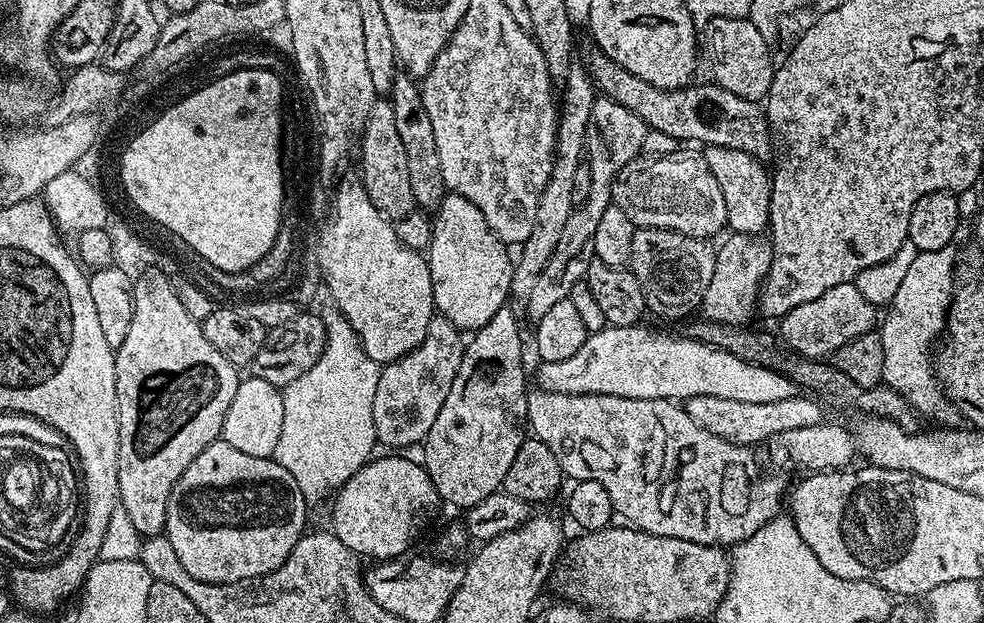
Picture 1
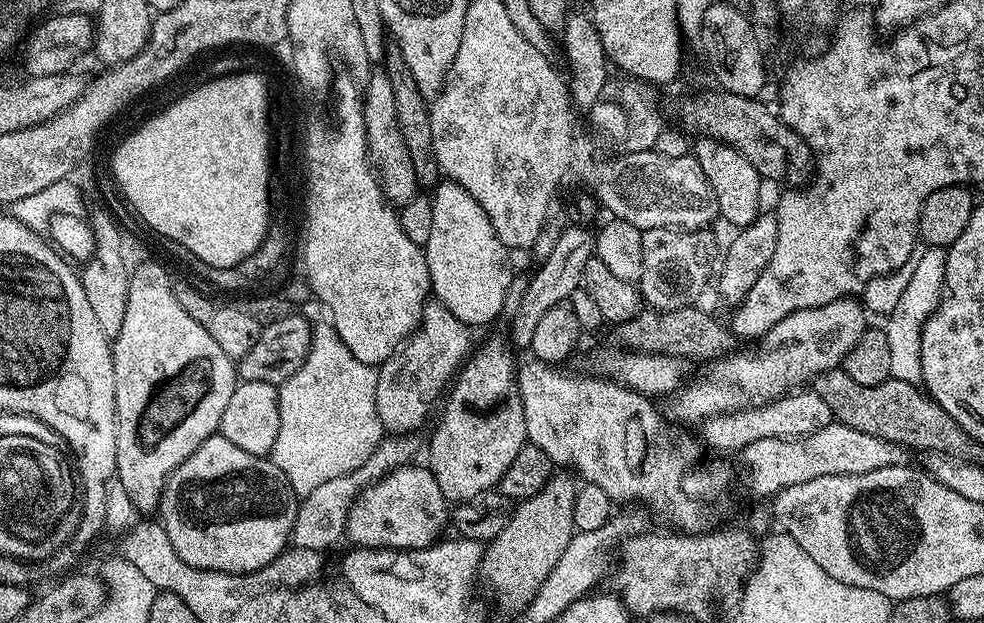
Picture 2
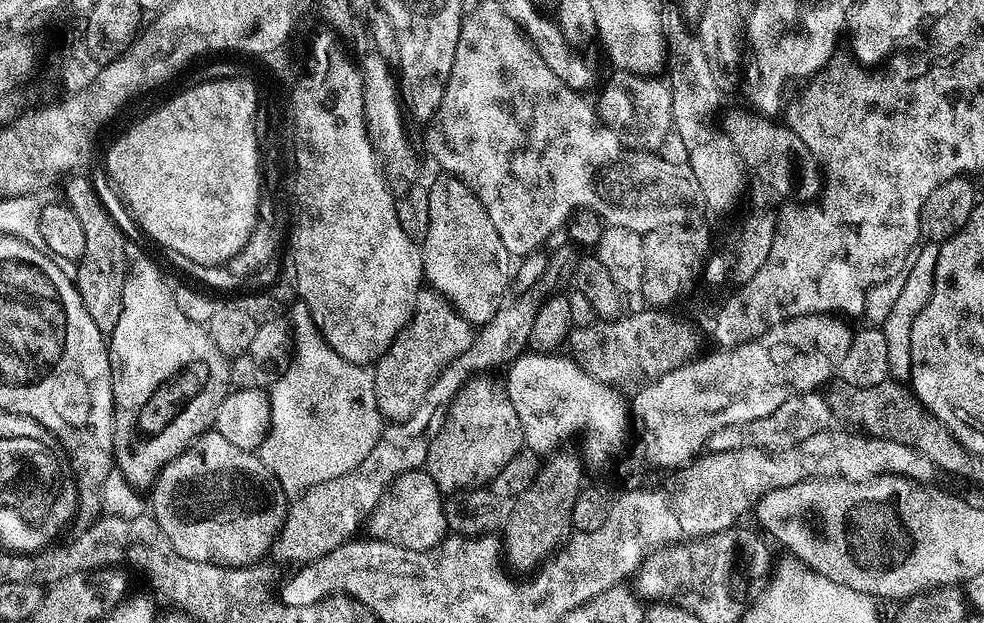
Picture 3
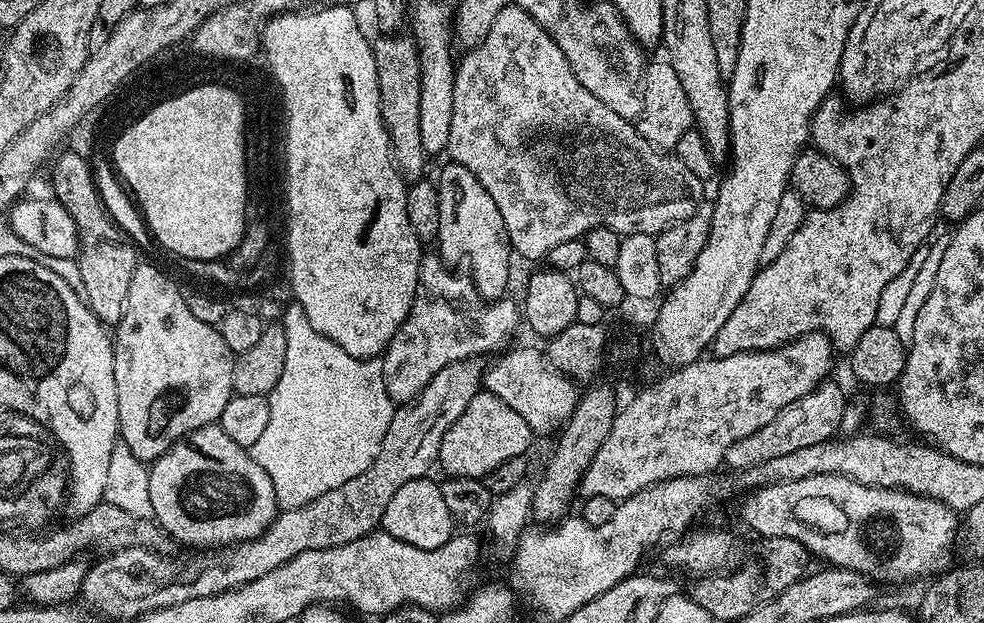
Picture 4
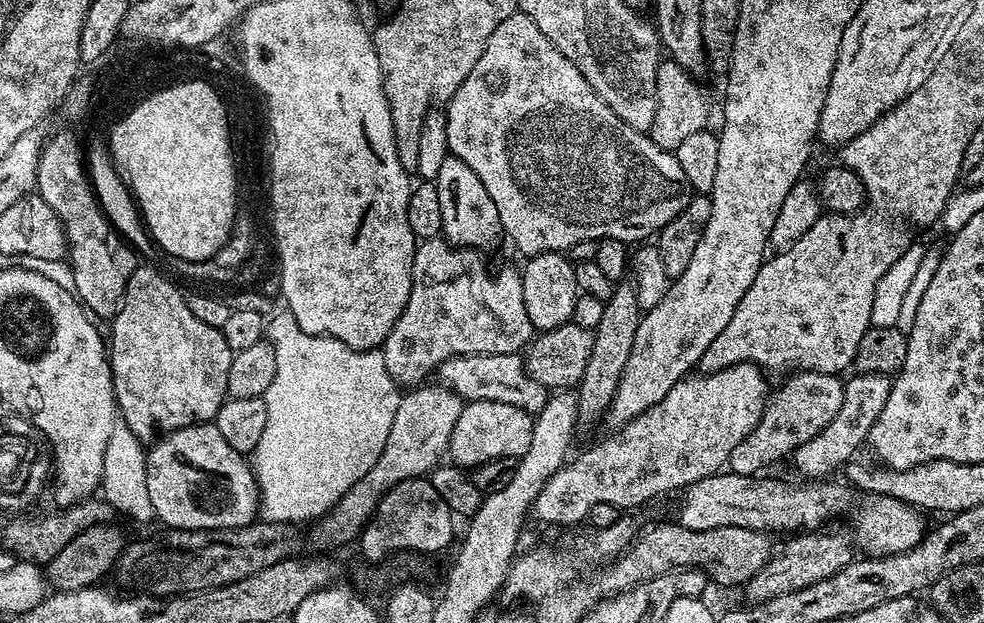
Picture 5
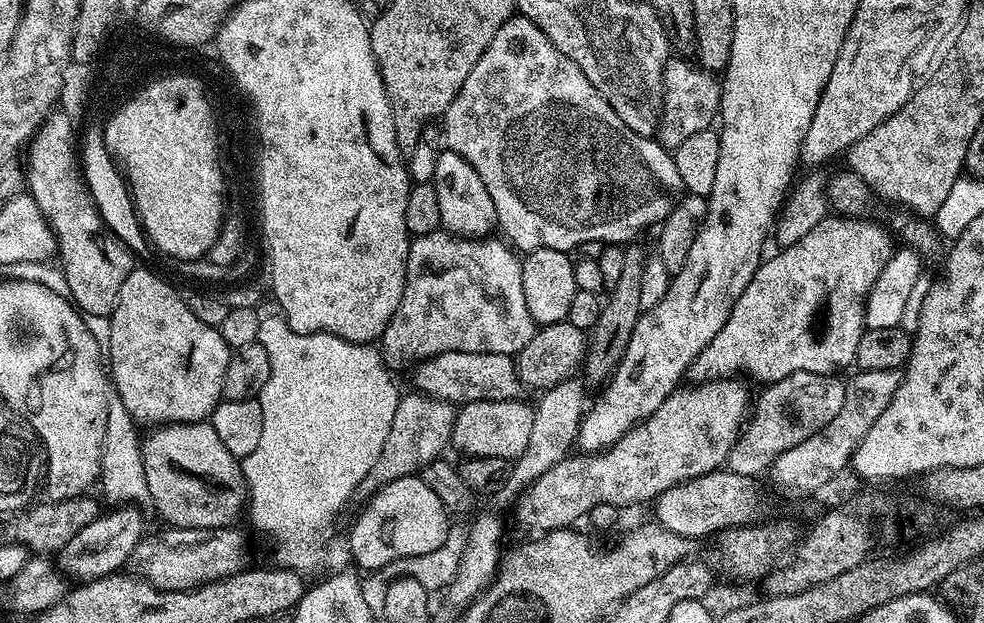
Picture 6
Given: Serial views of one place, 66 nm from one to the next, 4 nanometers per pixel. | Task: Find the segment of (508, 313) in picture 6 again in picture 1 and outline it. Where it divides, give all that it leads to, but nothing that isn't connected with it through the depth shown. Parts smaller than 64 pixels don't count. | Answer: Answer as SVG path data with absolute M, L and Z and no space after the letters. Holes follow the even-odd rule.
M439 314L433 315L430 326L426 330L426 338L422 338L422 342L414 350L410 350L410 354L406 354L402 358L398 358L394 362L383 365L380 369L380 377L378 378L378 390L374 390L374 430L376 431L376 439L381 445L384 444L388 450L408 450L404 448L412 448L423 445L424 440L430 434L430 426L434 426L434 418L438 418L438 410L442 410L442 402L446 402L446 394L450 394L450 386L454 386L454 378L458 374L458 366L462 362L462 354L464 353L465 341L462 337L461 329L455 328L446 317Z

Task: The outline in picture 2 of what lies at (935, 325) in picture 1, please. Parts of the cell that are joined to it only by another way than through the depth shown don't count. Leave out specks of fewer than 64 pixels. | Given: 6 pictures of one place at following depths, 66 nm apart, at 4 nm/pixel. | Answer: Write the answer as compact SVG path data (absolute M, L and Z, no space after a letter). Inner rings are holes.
M925 247L916 256L914 275L906 282L906 290L902 290L902 298L898 298L898 306L894 306L891 316L886 320L886 331L890 342L890 370L898 380L916 384L920 378L920 339L924 324L930 314L936 310L940 301L940 291L944 281L947 251L943 248Z

